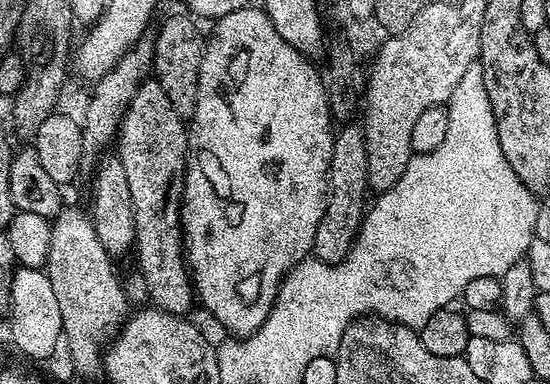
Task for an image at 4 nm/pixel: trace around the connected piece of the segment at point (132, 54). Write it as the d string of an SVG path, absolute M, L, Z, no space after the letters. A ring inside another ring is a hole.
M143 38L137 40L120 58L120 62L116 62L116 66L112 66L112 70L108 70L108 74L104 74L104 78L96 82L94 93L86 104L86 113L80 116L84 134L83 173L93 173L100 157L109 149L106 147L109 144L111 147L117 141L122 119L128 110L128 102L132 102L132 94L136 94L139 85L151 75L153 67L154 45L149 39Z

